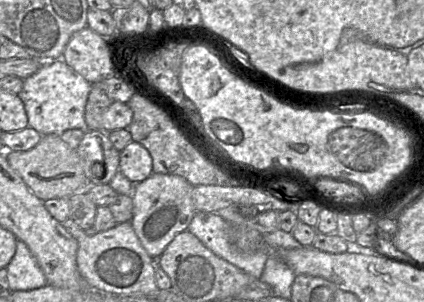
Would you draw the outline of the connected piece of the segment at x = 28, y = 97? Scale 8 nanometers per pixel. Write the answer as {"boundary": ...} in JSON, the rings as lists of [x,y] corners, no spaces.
{"boundary":[[[63,59],[40,62],[39,70],[23,80],[23,88],[17,94],[24,103],[28,126],[42,136],[49,134],[61,136],[66,130],[75,128],[86,131],[85,106],[92,84]]]}

